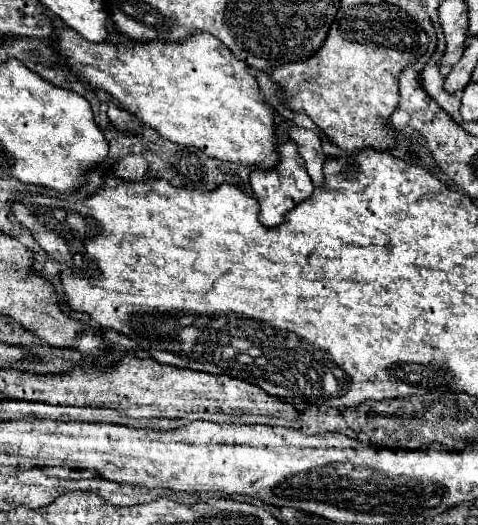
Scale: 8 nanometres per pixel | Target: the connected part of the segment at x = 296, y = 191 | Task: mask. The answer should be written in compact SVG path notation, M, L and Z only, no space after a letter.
M285 142L279 146L279 160L281 164L275 168L275 170L253 170L251 172L251 178L249 178L249 184L253 188L253 196L257 198L259 202L259 208L261 208L261 214L259 214L259 220L263 226L267 228L275 228L279 224L283 224L285 220L285 214L295 208L299 202L307 200L309 194L313 192L313 184L311 184L311 178L305 170L305 162L303 158L299 156L297 152L297 146L295 142Z

